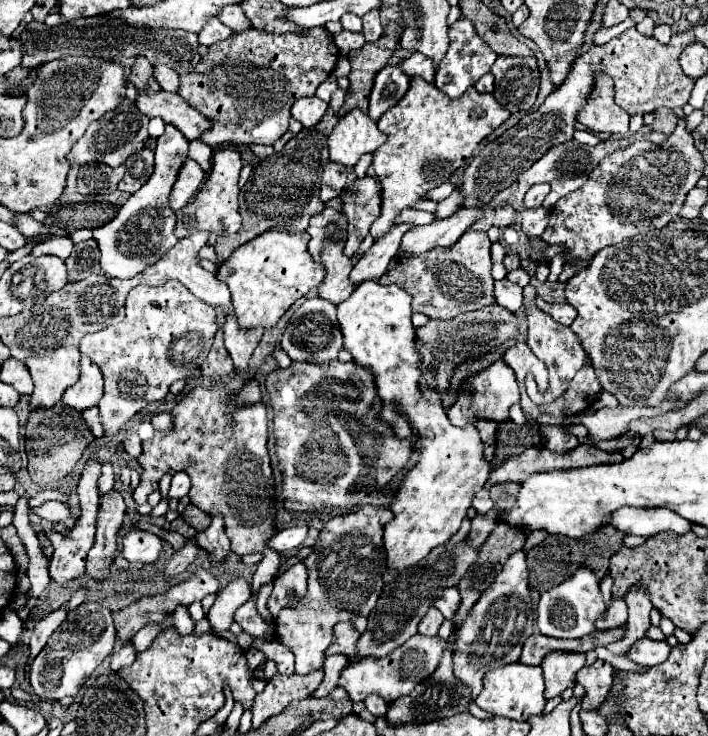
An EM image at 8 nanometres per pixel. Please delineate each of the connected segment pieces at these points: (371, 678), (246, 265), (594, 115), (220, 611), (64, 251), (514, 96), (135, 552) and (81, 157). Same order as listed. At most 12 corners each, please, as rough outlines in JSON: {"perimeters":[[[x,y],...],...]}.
{"perimeters":[[[417,633],[341,673],[351,701],[391,703],[437,669],[445,641]],[[263,231],[221,263],[241,327],[311,291],[307,231]],[[613,81],[595,87],[577,113],[593,133],[627,133],[629,115],[613,101]],[[245,579],[231,581],[215,597],[209,623],[223,633],[251,597]],[[55,237],[33,245],[33,257],[55,255],[67,259],[71,237]],[[533,55],[497,57],[495,99],[529,111],[539,91]],[[147,531],[123,537],[127,561],[155,563],[163,545]],[[121,105],[93,121],[69,165],[123,165],[145,147],[149,117]]]}

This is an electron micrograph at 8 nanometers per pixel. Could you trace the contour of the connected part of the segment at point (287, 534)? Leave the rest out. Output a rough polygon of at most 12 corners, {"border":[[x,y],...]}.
{"border":[[295,525],[275,533],[269,549],[277,553],[299,547],[307,527]]}

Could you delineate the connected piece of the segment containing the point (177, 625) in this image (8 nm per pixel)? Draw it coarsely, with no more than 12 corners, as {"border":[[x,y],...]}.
{"border":[[187,607],[173,615],[173,629],[181,635],[193,633],[193,619]]}

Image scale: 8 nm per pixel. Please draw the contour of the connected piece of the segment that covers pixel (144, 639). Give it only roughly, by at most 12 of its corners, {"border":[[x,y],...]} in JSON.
{"border":[[171,617],[163,625],[143,627],[133,637],[135,651],[145,651],[151,641],[171,627]]}

